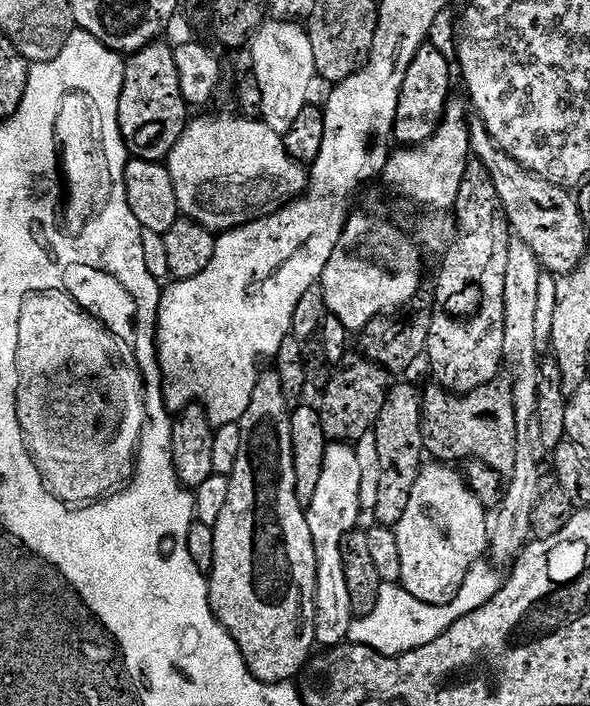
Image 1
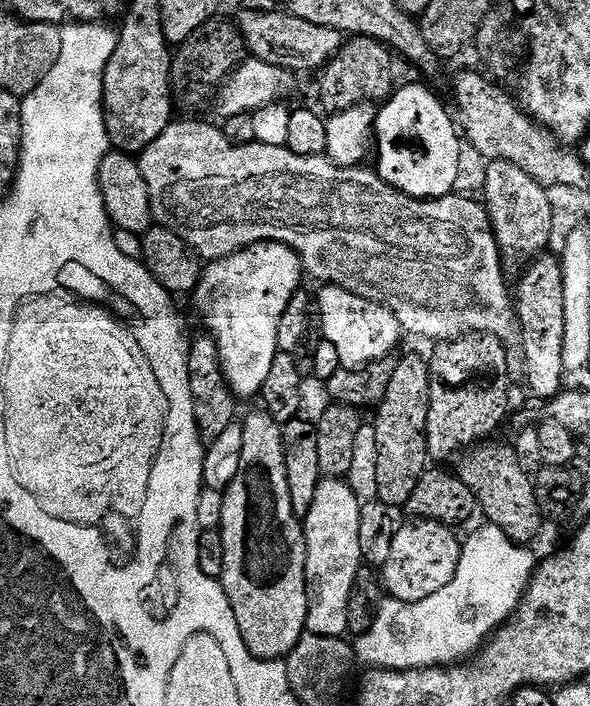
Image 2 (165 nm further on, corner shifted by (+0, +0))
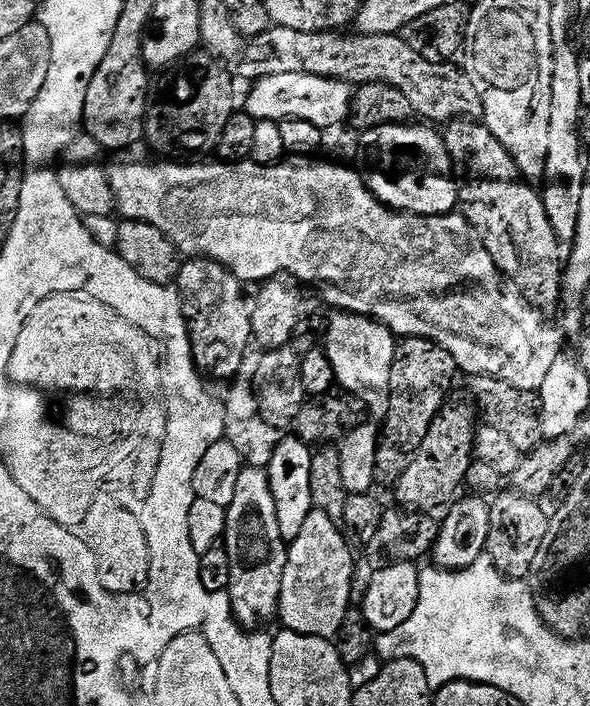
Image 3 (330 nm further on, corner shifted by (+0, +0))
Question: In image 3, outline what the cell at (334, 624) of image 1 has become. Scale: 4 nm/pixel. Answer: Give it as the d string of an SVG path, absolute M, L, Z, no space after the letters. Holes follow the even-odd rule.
M313 510L310 518L302 526L298 538L288 544L288 561L282 574L282 590L280 591L280 610L278 620L287 631L317 636L323 640L332 640L342 626L346 614L350 611L352 599L352 569L354 552L348 547L341 525L331 520L325 512Z

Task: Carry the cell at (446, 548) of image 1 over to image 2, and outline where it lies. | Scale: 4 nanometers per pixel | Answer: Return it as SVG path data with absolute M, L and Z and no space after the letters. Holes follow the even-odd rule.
M432 520L408 523L412 524L397 527L390 562L386 562L382 569L383 591L402 604L422 602L430 598L430 594L438 594L438 590L445 588L458 570L462 547L461 537L456 537L447 524L435 524Z

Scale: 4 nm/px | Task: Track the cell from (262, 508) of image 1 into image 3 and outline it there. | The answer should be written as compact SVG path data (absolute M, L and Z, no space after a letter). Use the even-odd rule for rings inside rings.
M241 467L238 490L234 490L234 502L230 502L226 511L228 517L222 543L230 554L230 586L227 594L232 603L232 614L241 628L256 630L277 619L282 574L288 561L288 544L280 537L276 525L274 494L270 490L268 473L263 467Z

